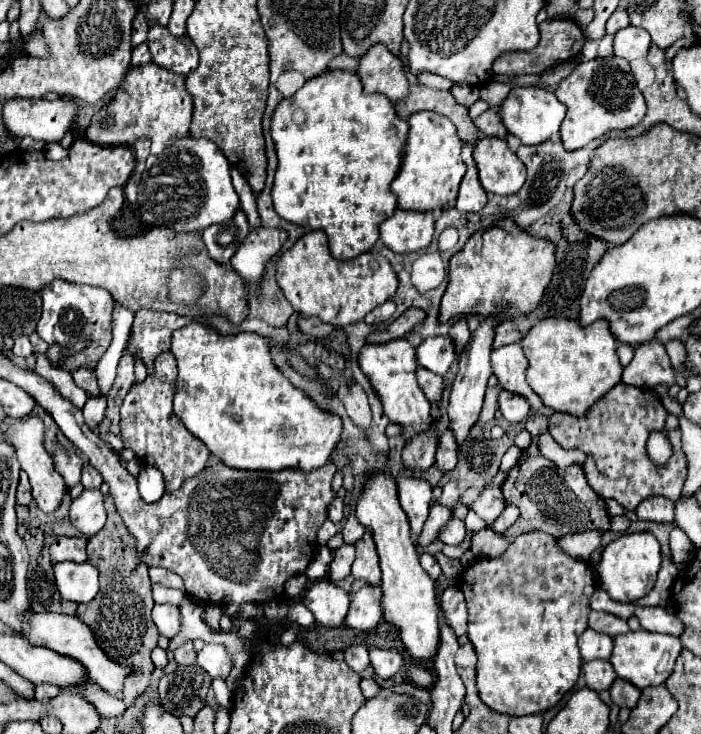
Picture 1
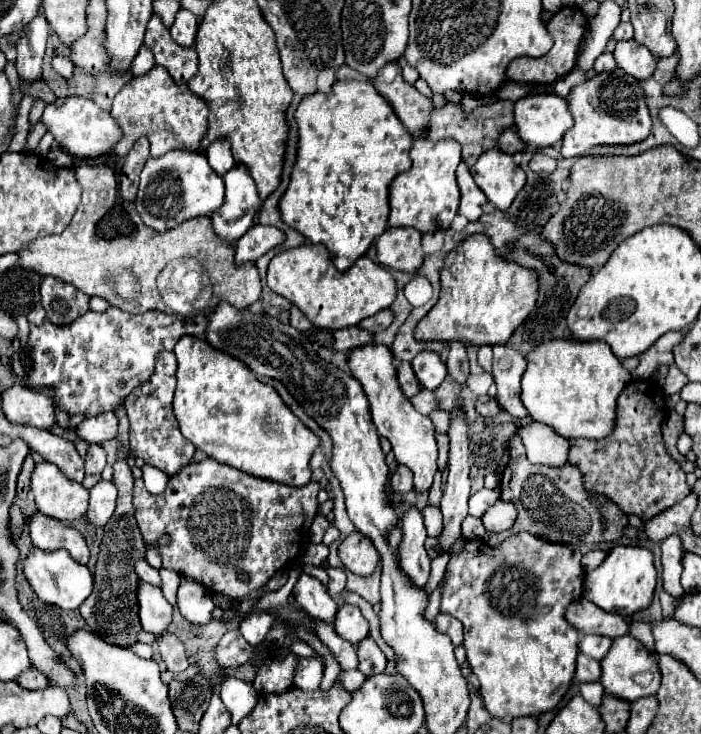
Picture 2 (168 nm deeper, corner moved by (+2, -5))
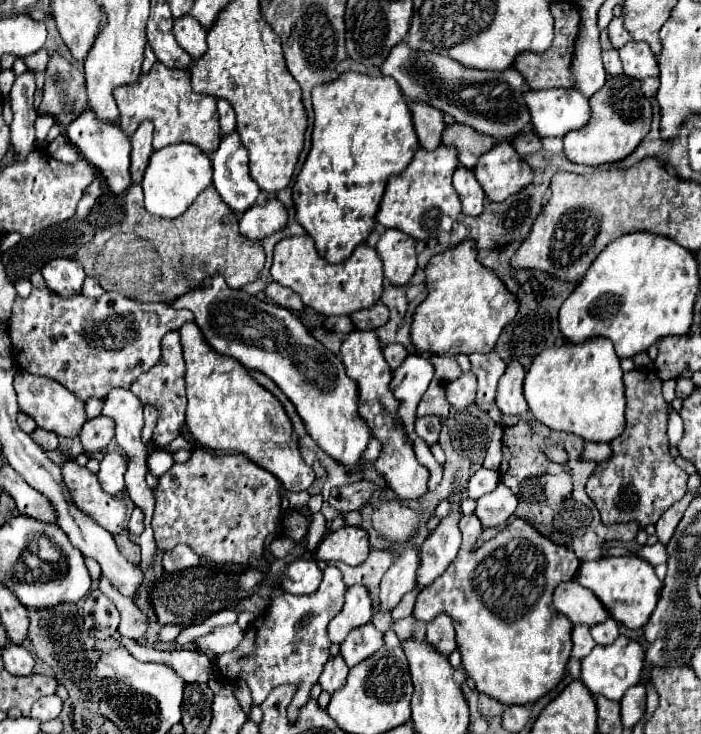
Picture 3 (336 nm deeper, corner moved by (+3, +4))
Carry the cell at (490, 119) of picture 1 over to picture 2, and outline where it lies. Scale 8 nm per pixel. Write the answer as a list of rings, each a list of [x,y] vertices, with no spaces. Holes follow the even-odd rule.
[[[506,129],[506,131],[502,131],[502,135],[498,137],[498,147],[502,149],[502,151],[506,151],[506,153],[516,153],[516,151],[524,151],[524,143],[522,143],[522,139],[516,135],[516,131],[512,131],[512,129]]]

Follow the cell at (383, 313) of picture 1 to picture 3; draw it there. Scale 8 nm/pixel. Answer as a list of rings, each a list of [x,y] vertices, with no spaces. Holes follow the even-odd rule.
[[[377,302],[371,308],[353,312],[351,320],[353,320],[357,330],[375,330],[375,328],[383,326],[389,320],[389,310],[381,302]]]

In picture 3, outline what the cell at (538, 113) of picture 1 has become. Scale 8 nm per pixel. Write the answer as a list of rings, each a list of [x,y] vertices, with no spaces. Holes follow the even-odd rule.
[[[577,88],[529,90],[525,102],[533,116],[533,126],[541,138],[563,138],[571,130],[589,124],[589,98]]]

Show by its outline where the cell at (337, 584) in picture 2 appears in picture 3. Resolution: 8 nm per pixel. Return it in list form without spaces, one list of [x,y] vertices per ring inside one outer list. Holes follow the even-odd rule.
[[[327,566],[323,572],[321,586],[309,596],[291,596],[287,592],[275,594],[269,608],[249,624],[245,638],[237,650],[229,654],[219,654],[215,660],[215,674],[229,682],[245,680],[253,692],[253,704],[259,706],[267,694],[279,684],[297,684],[299,690],[293,698],[293,718],[297,718],[301,706],[309,702],[309,692],[313,684],[319,682],[323,666],[329,658],[329,638],[327,624],[337,616],[343,606],[343,594],[347,586],[341,578],[339,568]]]

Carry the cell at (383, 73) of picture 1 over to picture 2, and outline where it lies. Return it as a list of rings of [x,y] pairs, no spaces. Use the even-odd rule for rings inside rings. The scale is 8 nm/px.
[[[397,61],[386,63],[374,77],[376,91],[394,107],[398,119],[406,125],[406,129],[420,137],[422,129],[428,125],[428,115],[432,111],[432,101],[418,93],[414,85],[402,79],[402,69]]]

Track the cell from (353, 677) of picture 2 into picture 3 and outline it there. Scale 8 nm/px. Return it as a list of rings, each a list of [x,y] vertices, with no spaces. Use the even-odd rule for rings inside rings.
[[[335,656],[335,658],[329,658],[321,678],[319,678],[319,684],[321,684],[321,690],[333,694],[335,690],[339,690],[343,684],[345,684],[345,678],[347,678],[347,672],[349,668],[345,666],[343,658],[341,656]]]

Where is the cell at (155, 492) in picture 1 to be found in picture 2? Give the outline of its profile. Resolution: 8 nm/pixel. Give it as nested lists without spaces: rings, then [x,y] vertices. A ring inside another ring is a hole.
[[[152,465],[142,467],[142,479],[146,483],[146,489],[150,495],[160,495],[168,485],[168,475]]]

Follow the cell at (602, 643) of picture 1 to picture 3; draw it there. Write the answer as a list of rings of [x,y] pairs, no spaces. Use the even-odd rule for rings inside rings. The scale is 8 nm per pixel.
[[[607,618],[605,622],[591,626],[591,636],[597,644],[611,644],[619,636],[619,626],[613,618]]]

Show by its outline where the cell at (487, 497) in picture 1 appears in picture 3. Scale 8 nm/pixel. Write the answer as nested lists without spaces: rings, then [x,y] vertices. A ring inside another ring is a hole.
[[[479,468],[467,484],[469,490],[469,498],[479,500],[483,494],[493,492],[493,488],[499,484],[499,472],[497,470],[487,470],[487,468]]]

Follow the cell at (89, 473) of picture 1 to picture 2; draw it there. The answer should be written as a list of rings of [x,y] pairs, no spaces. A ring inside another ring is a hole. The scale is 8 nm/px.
[[[90,445],[88,455],[84,459],[86,475],[100,475],[104,467],[106,467],[106,453],[104,453],[104,449],[100,445]]]

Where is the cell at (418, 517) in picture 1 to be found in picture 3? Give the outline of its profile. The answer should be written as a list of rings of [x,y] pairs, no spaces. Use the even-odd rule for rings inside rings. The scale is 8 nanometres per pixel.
[[[405,548],[399,558],[395,558],[393,566],[385,572],[381,580],[379,592],[379,608],[381,612],[391,612],[399,600],[415,588],[415,574],[419,566],[419,552],[415,548]]]

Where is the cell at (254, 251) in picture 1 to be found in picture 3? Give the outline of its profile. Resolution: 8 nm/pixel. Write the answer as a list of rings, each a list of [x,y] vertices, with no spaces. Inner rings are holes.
[[[267,198],[263,204],[253,204],[239,218],[239,230],[249,240],[263,240],[287,224],[287,210],[277,198]]]

